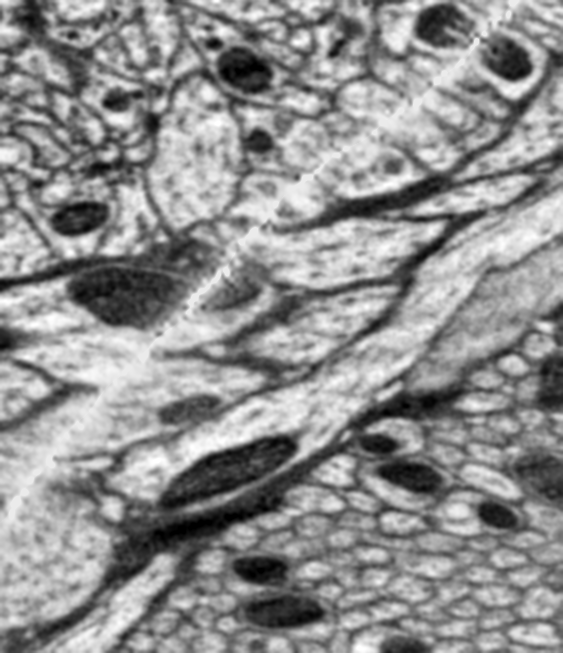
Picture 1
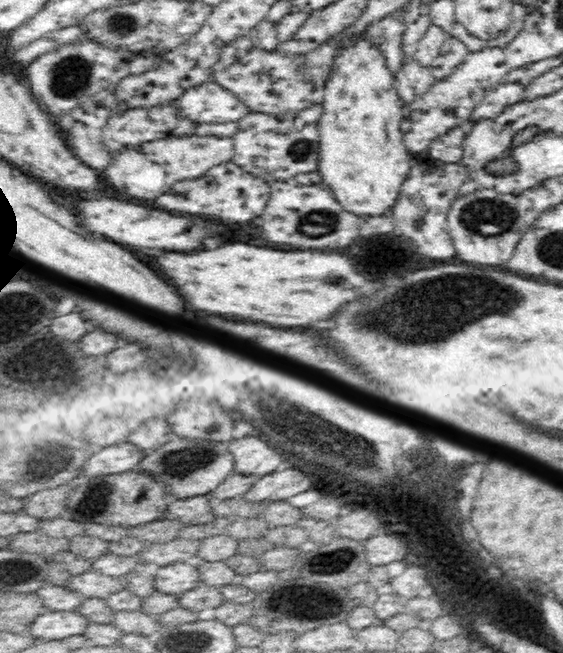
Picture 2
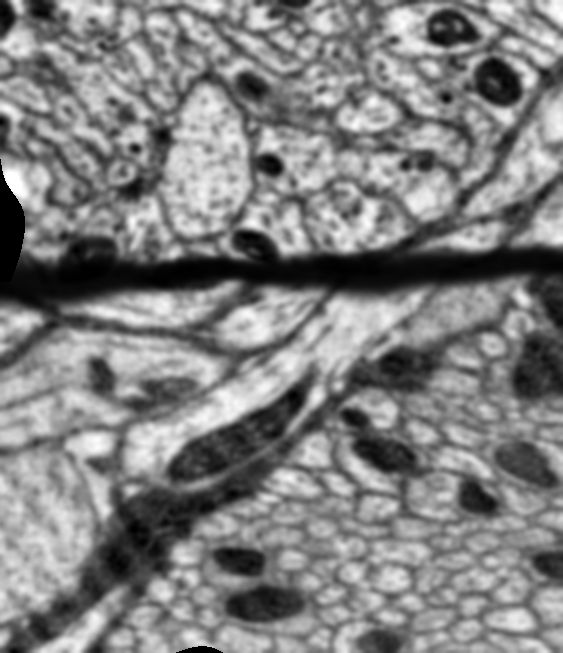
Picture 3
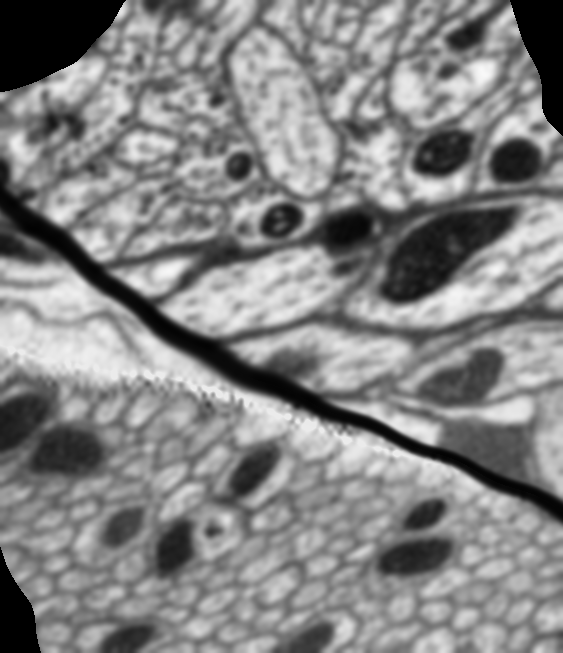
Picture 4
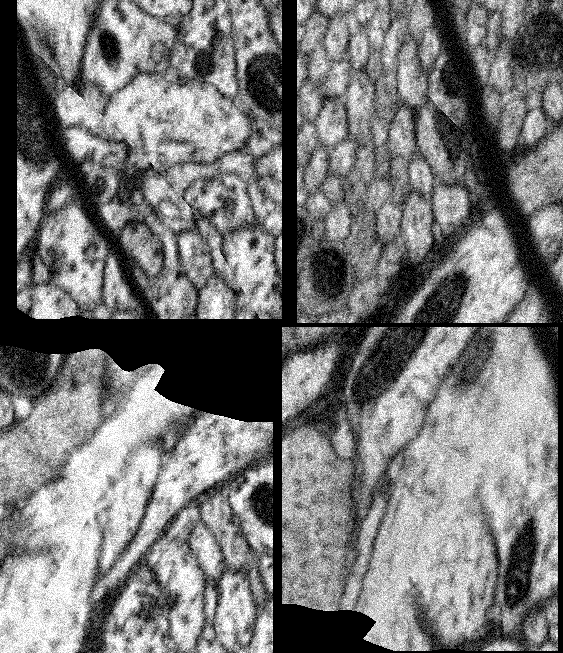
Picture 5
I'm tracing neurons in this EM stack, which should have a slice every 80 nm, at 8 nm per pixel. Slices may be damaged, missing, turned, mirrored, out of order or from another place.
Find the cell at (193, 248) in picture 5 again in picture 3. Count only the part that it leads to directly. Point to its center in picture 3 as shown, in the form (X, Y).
(22, 89)

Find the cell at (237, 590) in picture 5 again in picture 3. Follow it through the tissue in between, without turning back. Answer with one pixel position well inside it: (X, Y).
(368, 112)

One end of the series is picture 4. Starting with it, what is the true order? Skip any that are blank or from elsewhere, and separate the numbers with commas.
4, 2, 3, 1, 5

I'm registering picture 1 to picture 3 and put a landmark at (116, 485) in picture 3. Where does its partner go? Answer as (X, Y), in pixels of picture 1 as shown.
(127, 497)

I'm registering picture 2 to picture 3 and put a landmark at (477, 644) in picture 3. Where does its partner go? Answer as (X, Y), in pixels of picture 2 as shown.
(79, 652)

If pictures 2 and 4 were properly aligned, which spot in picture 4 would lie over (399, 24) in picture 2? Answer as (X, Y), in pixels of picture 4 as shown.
(287, 11)

